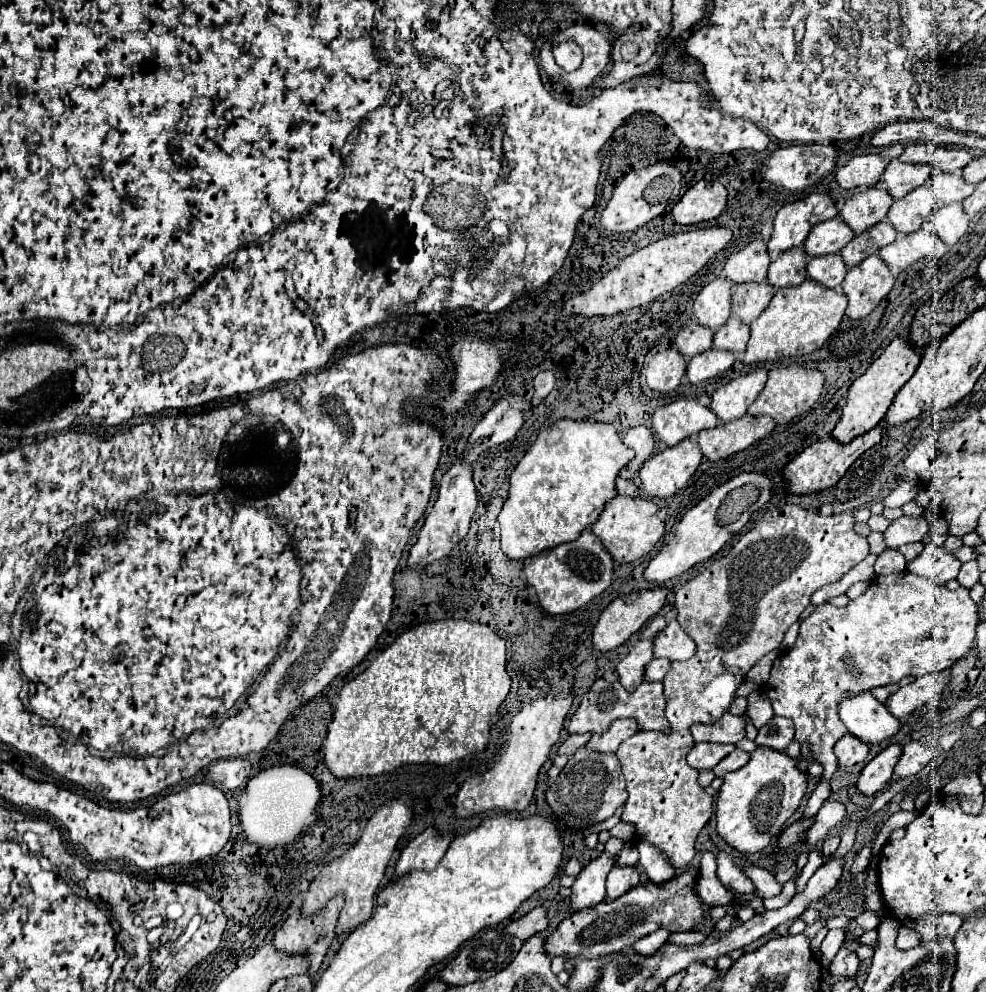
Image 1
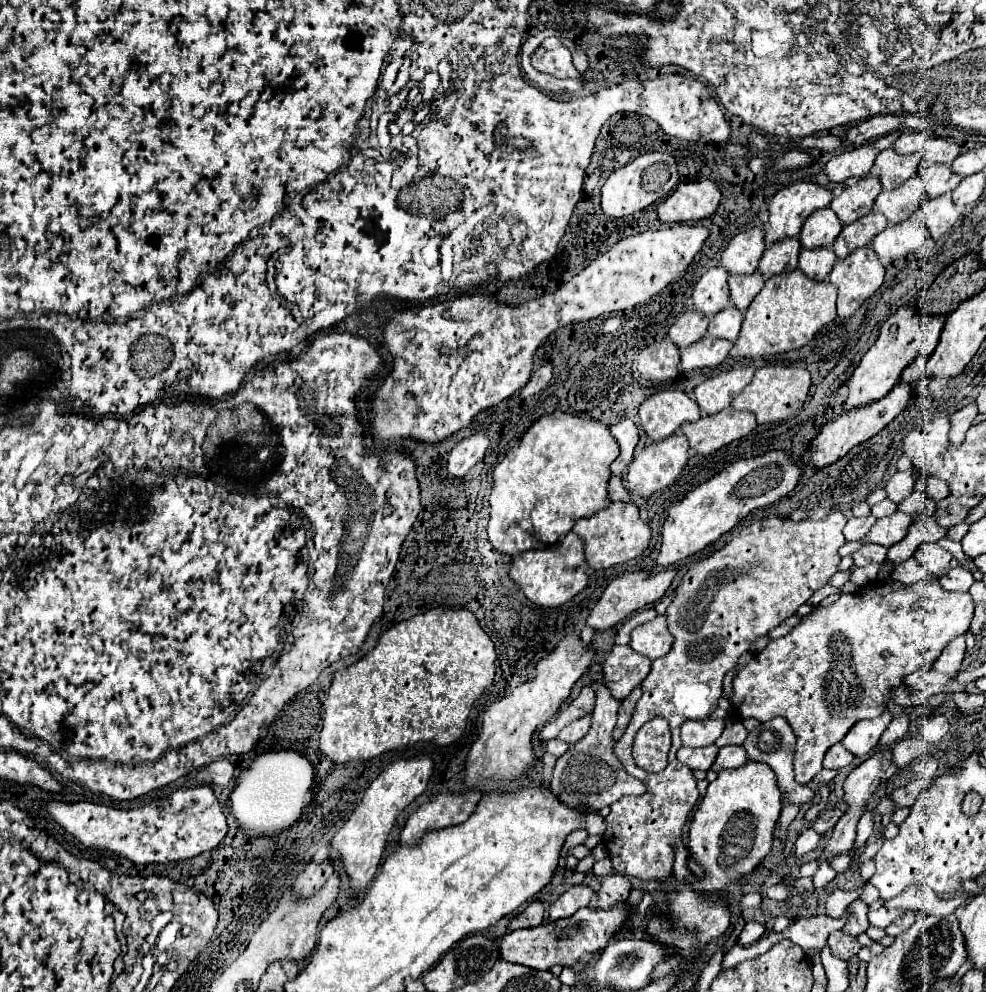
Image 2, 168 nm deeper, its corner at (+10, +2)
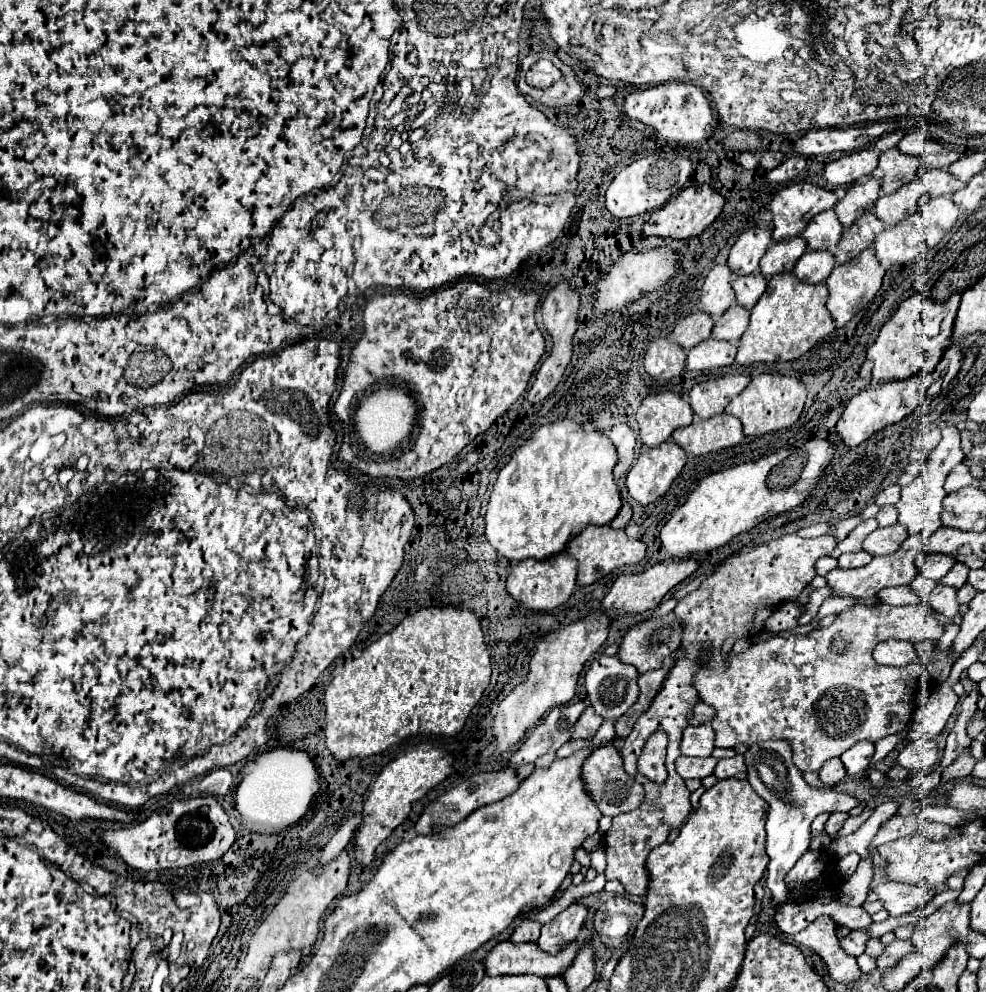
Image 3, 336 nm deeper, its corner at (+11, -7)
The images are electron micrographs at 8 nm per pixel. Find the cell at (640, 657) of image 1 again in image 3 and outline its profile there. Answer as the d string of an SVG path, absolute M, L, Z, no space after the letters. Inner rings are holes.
M613 742L605 744L605 746L601 746L589 754L589 758L581 766L581 776L585 782L585 790L591 796L591 800L595 802L595 806L601 806L601 802L603 802L603 814L605 816L617 816L623 812L631 812L643 802L643 794L645 794L643 786L637 784L623 770L623 760L621 760L617 748L613 746Z

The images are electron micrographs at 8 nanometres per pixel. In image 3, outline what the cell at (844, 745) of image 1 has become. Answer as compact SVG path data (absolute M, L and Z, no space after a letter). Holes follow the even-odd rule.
M833 758L833 760L825 762L823 768L821 768L821 772L819 772L819 778L825 784L839 784L845 778L845 768L841 766L841 760Z

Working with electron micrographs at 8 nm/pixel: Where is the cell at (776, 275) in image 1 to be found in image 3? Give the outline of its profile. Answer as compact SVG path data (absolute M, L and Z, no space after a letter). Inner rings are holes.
M801 236L785 242L775 242L761 258L761 274L767 280L771 280L775 274L793 272L795 262L801 258L805 250L807 250L807 242Z

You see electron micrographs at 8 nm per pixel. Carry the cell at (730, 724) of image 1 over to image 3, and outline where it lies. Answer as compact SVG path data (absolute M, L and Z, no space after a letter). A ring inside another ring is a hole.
M709 724L687 726L683 730L683 740L681 740L683 756L711 756L713 748L715 748L713 728Z

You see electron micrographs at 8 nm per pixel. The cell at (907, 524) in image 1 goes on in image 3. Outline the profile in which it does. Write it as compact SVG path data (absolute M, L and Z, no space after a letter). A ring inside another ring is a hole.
M901 524L877 528L865 538L863 550L869 552L871 556L885 556L885 554L899 550L899 546L905 542L905 538L907 538L907 530Z

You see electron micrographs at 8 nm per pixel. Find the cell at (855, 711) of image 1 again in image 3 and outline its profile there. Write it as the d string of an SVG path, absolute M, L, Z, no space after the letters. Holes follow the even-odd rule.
M857 742L847 752L843 752L839 758L845 764L847 774L857 776L869 766L873 752L875 752L875 746L871 742Z

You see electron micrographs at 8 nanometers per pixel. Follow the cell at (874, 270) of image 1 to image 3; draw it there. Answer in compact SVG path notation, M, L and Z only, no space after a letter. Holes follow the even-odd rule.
M867 248L859 256L855 256L853 260L833 268L831 276L827 278L827 286L829 286L827 308L829 308L837 328L843 328L857 312L861 312L875 298L875 294L879 292L879 288L883 284L883 276L885 276L885 270L877 262L877 256L873 254L873 248Z

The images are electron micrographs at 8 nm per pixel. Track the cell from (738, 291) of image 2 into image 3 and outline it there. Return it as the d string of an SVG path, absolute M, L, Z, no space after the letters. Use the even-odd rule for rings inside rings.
M749 274L749 276L737 276L731 282L731 286L737 294L737 304L751 310L761 298L761 294L765 292L767 280L761 274Z

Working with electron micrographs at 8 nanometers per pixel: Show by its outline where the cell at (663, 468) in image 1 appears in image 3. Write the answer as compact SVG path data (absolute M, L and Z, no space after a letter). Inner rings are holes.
M673 440L643 450L627 474L627 490L631 498L643 506L655 502L669 490L683 466L685 452Z

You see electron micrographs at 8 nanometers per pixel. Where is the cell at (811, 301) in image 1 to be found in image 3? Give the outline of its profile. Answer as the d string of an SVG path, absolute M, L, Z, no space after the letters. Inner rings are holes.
M785 272L769 280L767 290L751 310L751 322L739 340L737 362L775 362L795 360L809 352L823 336L835 330L835 320L827 310L827 286L801 282L795 274Z

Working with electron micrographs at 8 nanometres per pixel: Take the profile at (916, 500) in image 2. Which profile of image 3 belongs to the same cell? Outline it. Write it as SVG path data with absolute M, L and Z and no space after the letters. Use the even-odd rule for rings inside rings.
M947 426L943 428L943 440L939 442L939 446L931 452L927 468L905 488L901 488L901 500L895 504L899 510L899 524L903 524L909 534L921 534L923 538L929 538L939 526L939 514L941 514L941 502L945 498L945 490L943 490L943 482L949 476L949 472L961 464L965 458L961 444L959 444L959 430L957 426Z

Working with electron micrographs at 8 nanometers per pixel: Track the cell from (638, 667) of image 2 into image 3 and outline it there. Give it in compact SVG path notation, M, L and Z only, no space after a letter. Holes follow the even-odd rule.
M601 654L599 658L595 658L585 674L585 690L593 710L605 720L615 720L623 716L629 710L629 706L637 702L637 696L639 696L637 678L639 678L637 670L633 670L633 666L629 664L623 664L617 656Z

